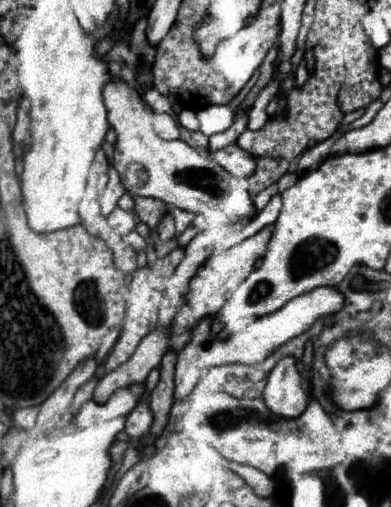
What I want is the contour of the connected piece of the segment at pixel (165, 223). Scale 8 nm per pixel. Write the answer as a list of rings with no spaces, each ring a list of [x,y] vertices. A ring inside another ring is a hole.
[[[166,214],[166,216],[160,220],[160,224],[158,224],[156,232],[158,232],[160,240],[172,240],[172,238],[176,236],[176,230],[174,230],[174,218],[172,218],[172,214]]]

